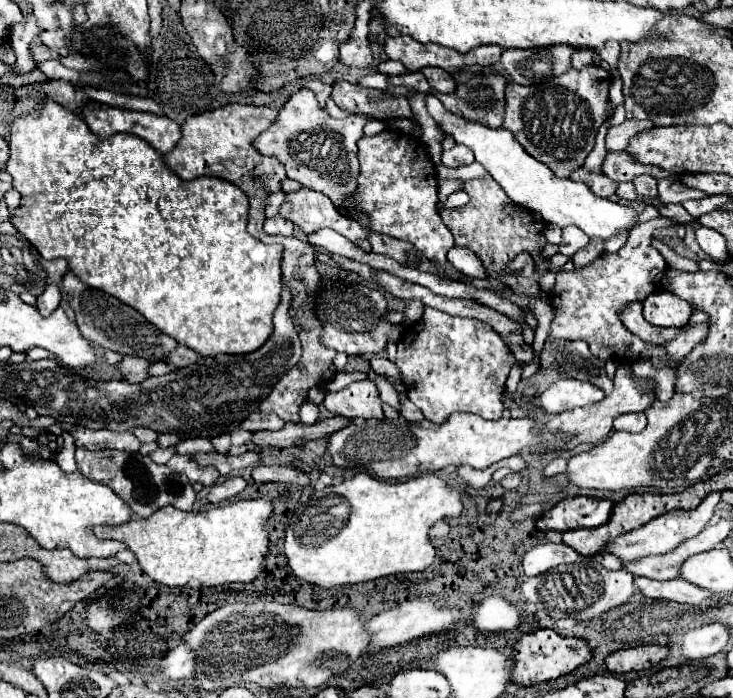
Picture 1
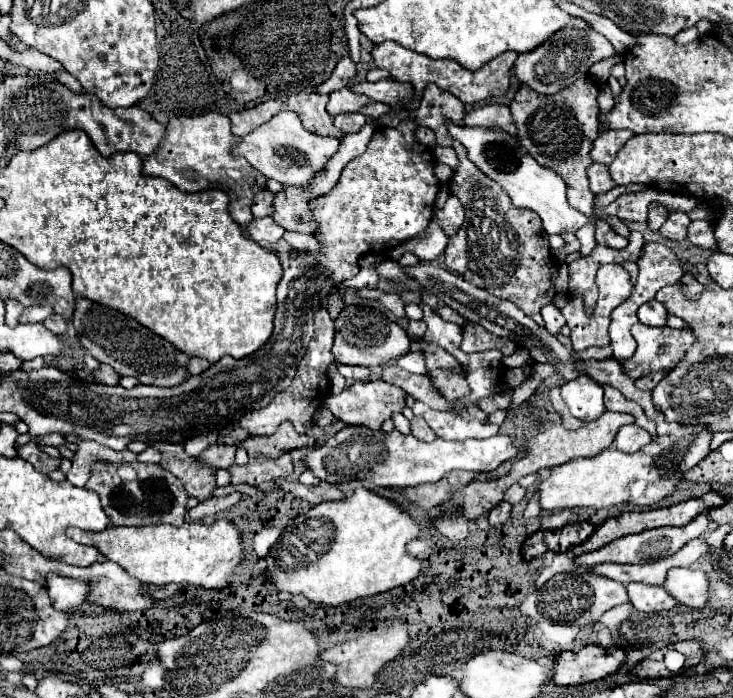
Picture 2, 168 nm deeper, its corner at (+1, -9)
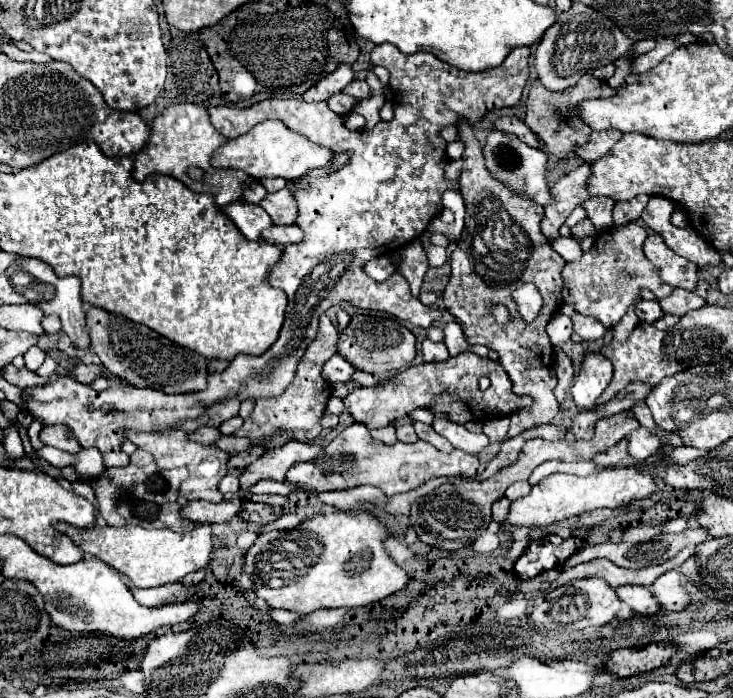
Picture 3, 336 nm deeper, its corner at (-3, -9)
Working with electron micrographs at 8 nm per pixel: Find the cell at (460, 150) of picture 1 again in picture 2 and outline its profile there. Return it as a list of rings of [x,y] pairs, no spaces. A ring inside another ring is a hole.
[[[437,146],[437,148],[433,148],[433,152],[435,152],[437,162],[443,162],[443,164],[447,164],[451,170],[457,170],[457,166],[459,166],[459,158],[457,158],[457,154],[455,154],[453,148]]]

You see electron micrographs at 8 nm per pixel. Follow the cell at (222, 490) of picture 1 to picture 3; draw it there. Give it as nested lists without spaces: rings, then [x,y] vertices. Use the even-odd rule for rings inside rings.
[[[241,500],[231,502],[187,502],[187,506],[181,508],[181,516],[199,524],[219,524],[231,520],[241,510]]]

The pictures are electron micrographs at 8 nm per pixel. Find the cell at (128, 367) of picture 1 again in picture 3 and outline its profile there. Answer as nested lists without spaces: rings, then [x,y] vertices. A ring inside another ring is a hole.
[[[77,364],[71,372],[69,372],[71,378],[79,380],[81,384],[91,384],[97,376],[101,376],[101,366],[95,366],[95,364]]]

